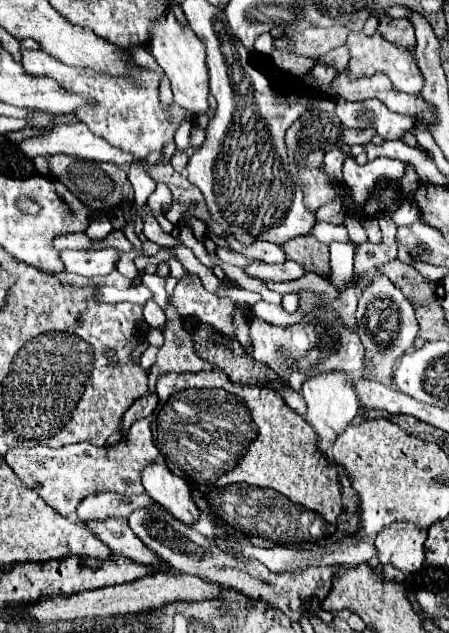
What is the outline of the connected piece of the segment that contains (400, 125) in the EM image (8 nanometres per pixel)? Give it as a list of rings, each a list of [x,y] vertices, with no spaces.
[[[334,94],[332,102],[336,104],[336,116],[346,128],[374,128],[384,140],[398,140],[406,130],[412,130],[414,124],[410,116],[390,112],[378,98],[348,102]]]

